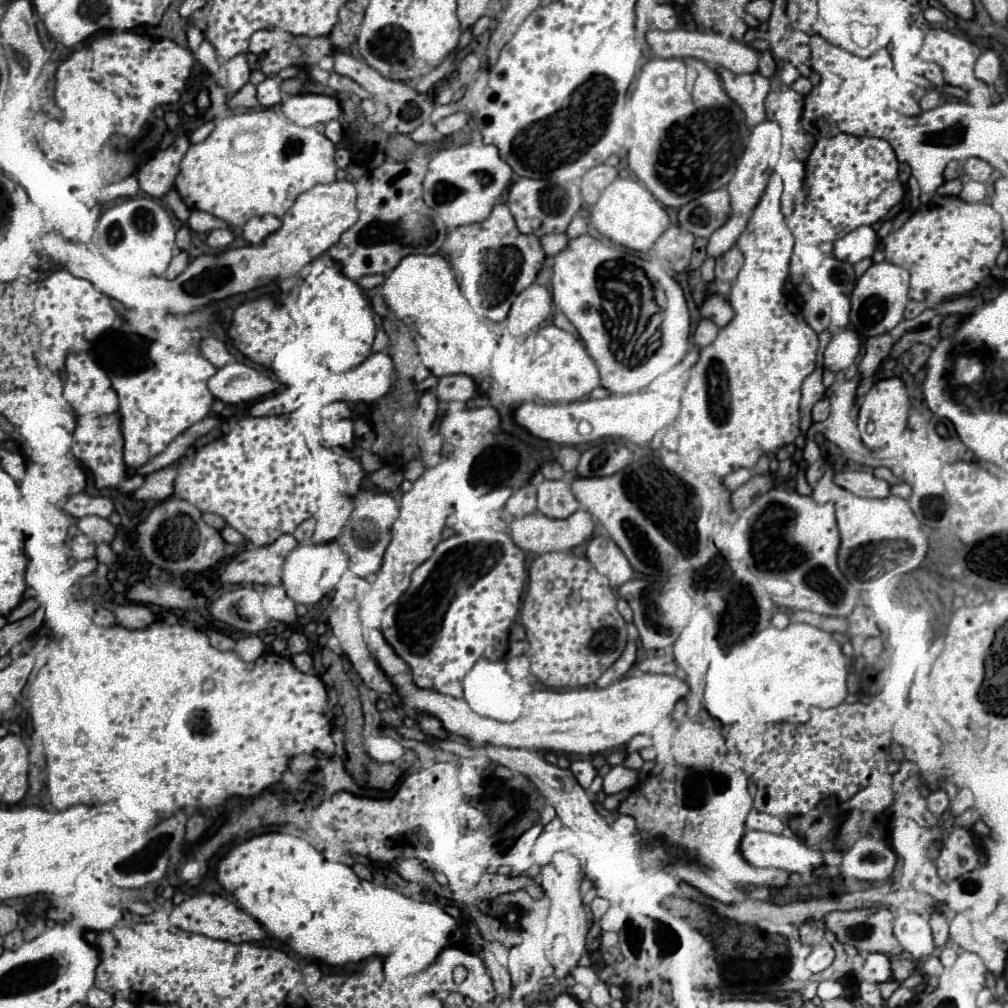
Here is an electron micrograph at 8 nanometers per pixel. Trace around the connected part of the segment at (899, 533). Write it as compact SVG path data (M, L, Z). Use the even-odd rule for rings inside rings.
M833 472L823 474L823 478L813 488L811 498L815 502L821 502L821 500L833 500L835 502L835 516L837 516L837 526L839 526L839 534L841 534L839 560L843 564L843 570L845 570L845 558L849 558L851 550L857 546L877 542L877 540L885 540L885 538L921 538L923 536L921 522L911 512L907 500L897 498L897 496L889 496L883 500L871 500L871 498L855 496L853 492L847 492L845 488L839 488L833 482Z

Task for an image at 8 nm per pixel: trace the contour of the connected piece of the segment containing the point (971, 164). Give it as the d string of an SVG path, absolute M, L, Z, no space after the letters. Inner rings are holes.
M967 158L963 162L963 170L971 180L977 180L977 182L987 182L993 174L993 166L981 158Z

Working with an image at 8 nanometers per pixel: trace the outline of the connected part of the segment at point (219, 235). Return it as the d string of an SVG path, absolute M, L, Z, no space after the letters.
M225 228L225 230L213 230L213 232L209 232L209 236L207 236L207 244L209 244L211 248L215 248L215 250L227 248L231 242L233 242L233 232L231 232L229 228Z

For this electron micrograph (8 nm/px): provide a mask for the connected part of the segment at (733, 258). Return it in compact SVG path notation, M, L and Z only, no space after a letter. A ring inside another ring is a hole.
M733 246L729 252L725 252L721 258L717 258L715 264L715 278L723 282L733 282L737 278L737 272L743 266L743 254L737 246Z

